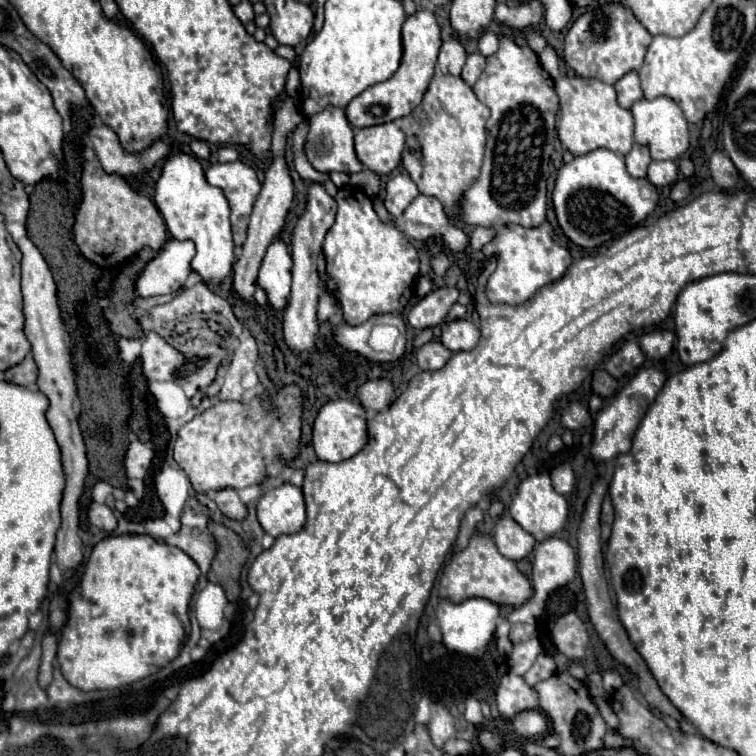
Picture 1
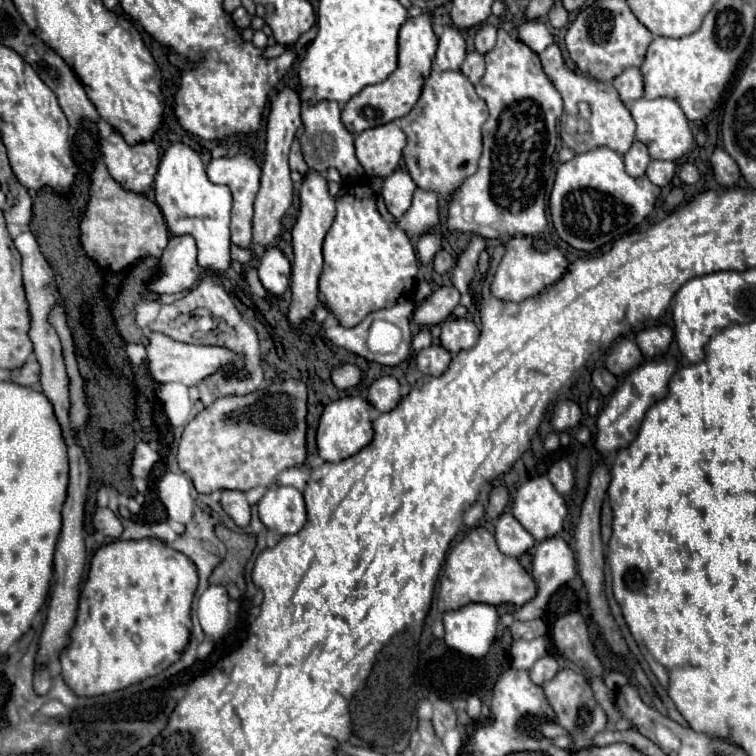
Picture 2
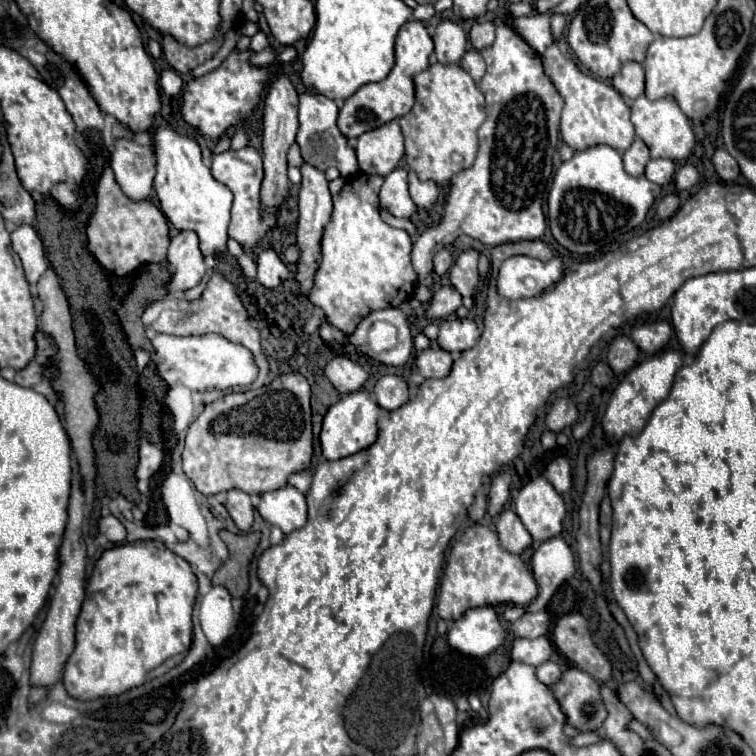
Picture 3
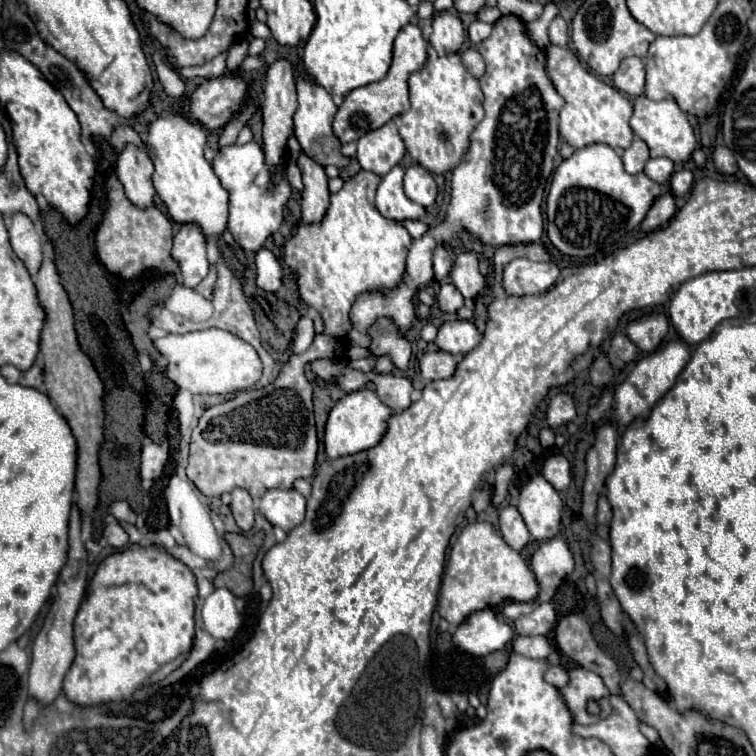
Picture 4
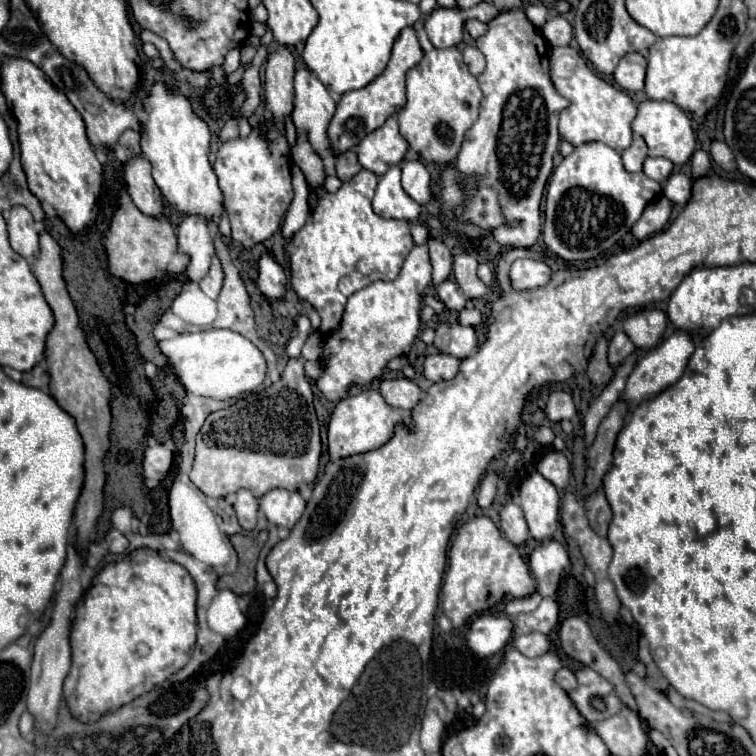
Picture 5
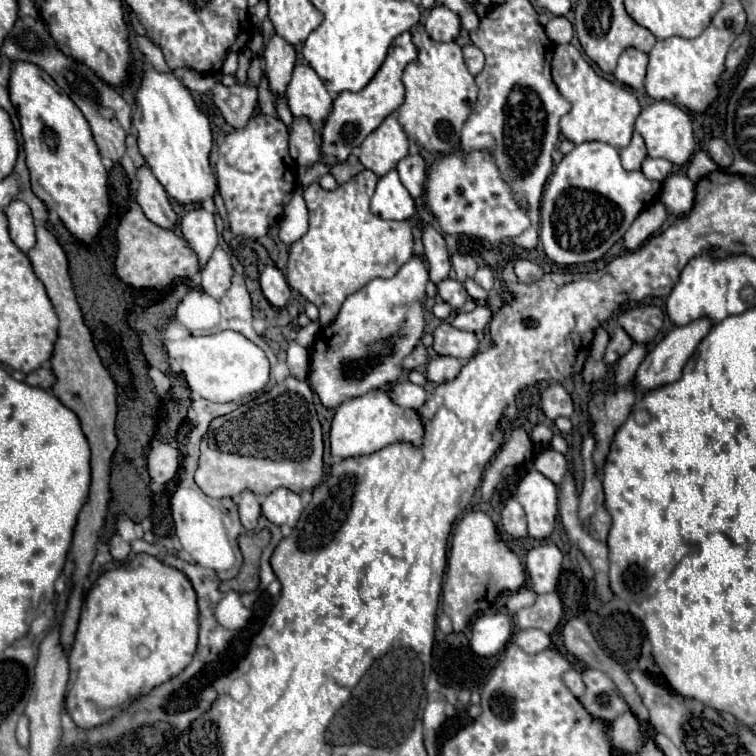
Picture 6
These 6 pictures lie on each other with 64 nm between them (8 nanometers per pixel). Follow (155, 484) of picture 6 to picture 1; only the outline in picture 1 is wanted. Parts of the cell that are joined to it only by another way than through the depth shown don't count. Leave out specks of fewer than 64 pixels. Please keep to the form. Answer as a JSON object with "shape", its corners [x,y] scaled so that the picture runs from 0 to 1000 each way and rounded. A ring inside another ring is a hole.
{"shape":[[[180,577],[172,579],[172,590],[169,590],[169,598],[167,598],[167,627],[172,635],[188,635],[201,614],[201,606],[204,606],[204,595],[196,593],[193,587],[188,587]]]}

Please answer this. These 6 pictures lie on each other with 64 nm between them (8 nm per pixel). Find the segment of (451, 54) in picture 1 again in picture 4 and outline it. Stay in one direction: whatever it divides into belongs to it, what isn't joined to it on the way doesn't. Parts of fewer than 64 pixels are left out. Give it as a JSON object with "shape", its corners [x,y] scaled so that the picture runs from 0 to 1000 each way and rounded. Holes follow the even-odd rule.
{"shape":[[[579,16],[571,26],[571,45],[566,56],[582,74],[593,69],[608,69],[614,58],[614,34],[608,24],[598,16]]]}

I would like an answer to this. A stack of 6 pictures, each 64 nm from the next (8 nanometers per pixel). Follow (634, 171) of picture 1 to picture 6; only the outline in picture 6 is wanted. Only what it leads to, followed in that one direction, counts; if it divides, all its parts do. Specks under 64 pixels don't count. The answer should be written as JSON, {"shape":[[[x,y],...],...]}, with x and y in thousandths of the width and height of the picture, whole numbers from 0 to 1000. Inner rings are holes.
{"shape":[[[839,175],[833,190],[820,198],[820,209],[823,209],[823,220],[828,225],[847,225],[847,217],[854,209],[854,193],[844,175]]]}

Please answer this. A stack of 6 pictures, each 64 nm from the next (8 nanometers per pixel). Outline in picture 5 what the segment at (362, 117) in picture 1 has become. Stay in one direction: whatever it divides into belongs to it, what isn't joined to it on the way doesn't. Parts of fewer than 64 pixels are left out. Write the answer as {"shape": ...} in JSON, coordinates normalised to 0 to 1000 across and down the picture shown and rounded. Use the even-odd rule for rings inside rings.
{"shape":[[[534,37],[534,42],[529,42],[529,48],[524,50],[524,56],[519,61],[519,71],[516,71],[516,79],[511,85],[508,95],[500,103],[495,103],[487,114],[452,124],[452,132],[444,140],[444,151],[439,153],[439,159],[434,164],[434,185],[437,185],[444,206],[468,196],[484,177],[503,169],[513,153],[519,153],[529,143],[534,143],[534,138],[537,138],[537,95],[542,90],[548,90],[556,79],[558,79],[558,63],[553,58],[550,42],[545,37]]]}

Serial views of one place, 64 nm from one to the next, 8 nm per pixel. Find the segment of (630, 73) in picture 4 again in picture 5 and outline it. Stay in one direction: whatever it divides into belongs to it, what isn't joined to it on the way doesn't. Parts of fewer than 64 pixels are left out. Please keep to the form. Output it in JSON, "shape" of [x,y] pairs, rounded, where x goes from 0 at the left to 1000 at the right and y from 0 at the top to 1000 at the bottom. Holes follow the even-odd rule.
{"shape":[[[833,69],[833,71],[823,74],[815,93],[812,93],[815,111],[831,122],[849,122],[854,85],[857,85],[854,77],[844,69]]]}

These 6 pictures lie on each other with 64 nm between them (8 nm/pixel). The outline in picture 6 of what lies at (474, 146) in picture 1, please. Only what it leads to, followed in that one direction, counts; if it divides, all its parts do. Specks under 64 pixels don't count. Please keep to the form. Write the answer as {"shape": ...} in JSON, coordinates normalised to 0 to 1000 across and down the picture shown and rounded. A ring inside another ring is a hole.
{"shape":[[[574,56],[553,66],[553,77],[534,90],[532,111],[537,119],[537,130],[532,140],[524,146],[529,164],[534,167],[540,183],[550,185],[558,196],[571,204],[587,204],[603,198],[608,190],[608,172],[624,138],[630,135],[630,108],[619,95],[611,63],[603,56]]]}

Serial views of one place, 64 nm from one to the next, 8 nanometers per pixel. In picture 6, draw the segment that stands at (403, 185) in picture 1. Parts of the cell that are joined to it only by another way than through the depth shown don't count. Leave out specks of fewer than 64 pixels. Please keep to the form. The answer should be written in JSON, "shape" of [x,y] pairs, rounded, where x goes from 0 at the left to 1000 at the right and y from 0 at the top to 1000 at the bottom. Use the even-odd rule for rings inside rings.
{"shape":[[[524,225],[500,238],[489,275],[505,291],[542,291],[548,286],[548,265],[542,254],[529,243]]]}

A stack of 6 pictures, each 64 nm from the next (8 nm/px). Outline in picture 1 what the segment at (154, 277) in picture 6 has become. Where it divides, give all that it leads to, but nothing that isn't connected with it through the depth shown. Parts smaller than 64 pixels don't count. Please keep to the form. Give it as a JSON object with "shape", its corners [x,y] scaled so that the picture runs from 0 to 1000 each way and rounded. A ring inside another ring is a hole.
{"shape":[[[111,193],[111,230],[108,230],[111,265],[101,280],[98,317],[106,333],[132,354],[153,354],[164,344],[180,339],[190,325],[209,333],[220,320],[217,288],[193,259],[177,254],[164,235],[140,230],[130,206],[119,193]]]}

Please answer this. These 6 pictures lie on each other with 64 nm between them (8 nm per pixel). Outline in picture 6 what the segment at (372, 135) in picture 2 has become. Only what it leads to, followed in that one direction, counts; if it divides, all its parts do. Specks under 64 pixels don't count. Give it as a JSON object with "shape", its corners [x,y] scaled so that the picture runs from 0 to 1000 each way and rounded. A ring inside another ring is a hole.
{"shape":[[[513,153],[474,196],[476,214],[497,233],[508,233],[540,204],[540,183],[524,153]]]}

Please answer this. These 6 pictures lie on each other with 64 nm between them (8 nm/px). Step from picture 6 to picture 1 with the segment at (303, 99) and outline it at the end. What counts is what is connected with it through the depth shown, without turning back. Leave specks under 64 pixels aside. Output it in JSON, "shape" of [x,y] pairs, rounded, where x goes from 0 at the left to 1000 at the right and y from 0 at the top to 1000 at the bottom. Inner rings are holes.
{"shape":[[[431,140],[426,148],[418,148],[405,156],[410,175],[402,188],[402,198],[407,206],[407,214],[426,230],[434,228],[455,228],[455,230],[471,230],[481,220],[476,217],[471,201],[468,201],[468,172],[463,169],[455,146],[444,140]]]}

